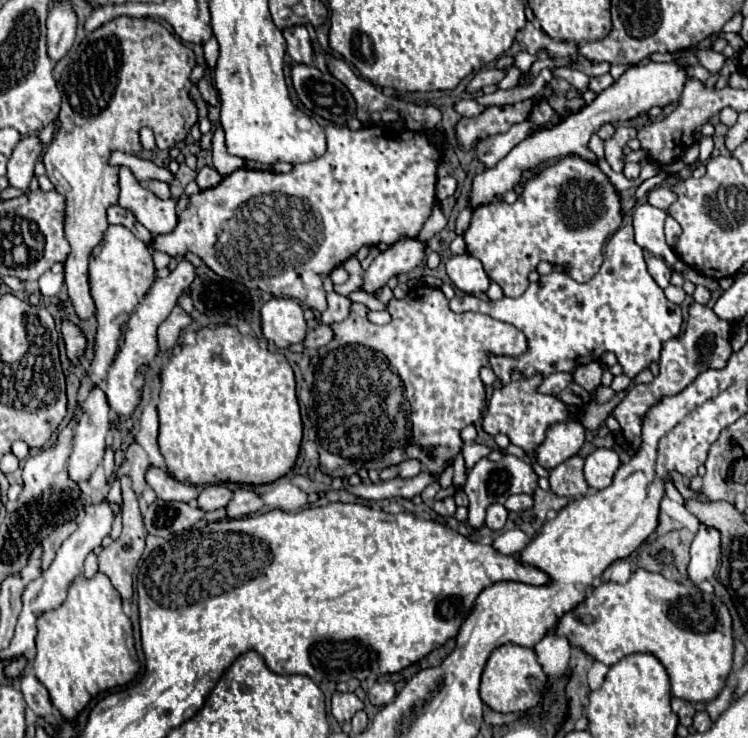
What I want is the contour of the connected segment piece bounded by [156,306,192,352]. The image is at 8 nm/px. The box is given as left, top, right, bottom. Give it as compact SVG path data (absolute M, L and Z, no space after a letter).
M176 306L176 308L170 312L170 316L158 326L158 332L156 332L158 352L170 350L170 348L176 344L180 332L182 332L190 322L192 322L192 318L190 318L180 306Z

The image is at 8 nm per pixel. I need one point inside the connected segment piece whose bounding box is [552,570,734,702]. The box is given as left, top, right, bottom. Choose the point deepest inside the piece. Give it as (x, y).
(650, 613)

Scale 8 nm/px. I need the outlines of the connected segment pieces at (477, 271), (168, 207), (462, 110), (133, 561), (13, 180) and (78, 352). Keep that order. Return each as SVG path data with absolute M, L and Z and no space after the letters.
M470 254L452 256L446 262L446 272L448 272L448 278L454 282L454 286L468 294L486 292L490 286L490 278L484 272L482 264Z
M120 168L120 206L130 210L136 220L148 228L152 234L170 232L176 224L176 202L172 198L158 198L154 192L144 188L144 184L130 172L130 168Z
M464 98L464 100L458 100L454 104L454 110L460 114L460 116L476 116L478 112L482 112L484 106L476 104L472 98Z
M128 476L120 478L122 482L122 510L120 510L120 518L122 518L122 532L116 540L112 540L100 554L98 554L98 566L100 572L106 574L112 582L112 586L118 590L118 594L122 596L122 602L128 604L132 600L132 572L138 564L138 560L142 558L144 546L146 546L146 530L142 526L142 514L140 514L140 502L136 492L132 490L132 480Z
M36 134L34 136L26 136L18 142L18 146L14 148L10 160L8 160L8 172L6 178L10 182L10 186L18 188L18 190L28 190L30 180L32 180L32 170L34 170L34 162L38 160L42 152L42 144L38 142Z
M62 320L62 336L64 336L66 356L68 356L70 364L72 366L80 364L80 360L84 358L84 352L86 352L86 336L84 336L82 328L70 320Z

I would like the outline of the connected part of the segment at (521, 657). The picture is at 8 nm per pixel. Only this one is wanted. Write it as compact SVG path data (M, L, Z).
M504 644L492 652L492 656L482 672L480 698L486 706L490 706L492 710L502 712L502 714L528 712L528 710L540 706L540 702L546 694L546 688L548 688L548 678L536 660L536 652L532 648Z

